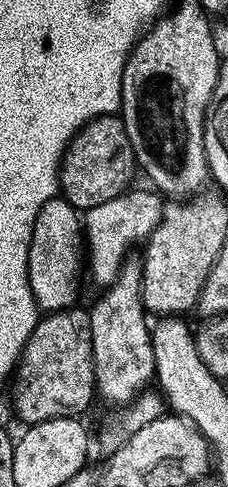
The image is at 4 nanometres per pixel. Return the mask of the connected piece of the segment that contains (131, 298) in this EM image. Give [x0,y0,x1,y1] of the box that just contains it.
[90,257,156,404]

